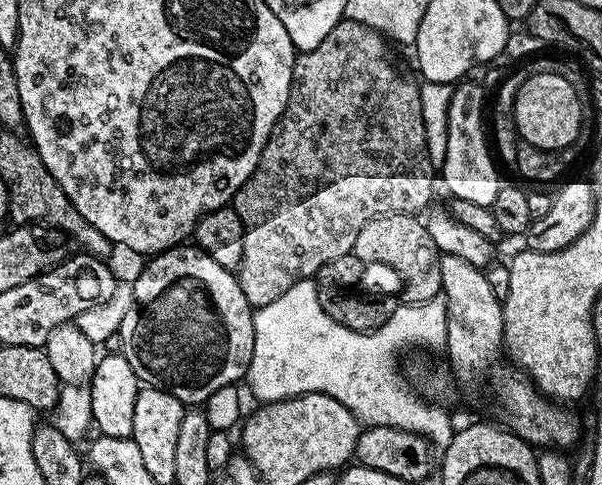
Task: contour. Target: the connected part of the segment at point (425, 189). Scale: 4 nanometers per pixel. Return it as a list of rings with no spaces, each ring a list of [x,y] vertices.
[[[342,19],[335,27],[331,27],[331,35],[327,35],[327,39],[319,43],[319,47],[296,54],[287,107],[281,118],[277,120],[277,126],[271,131],[259,155],[259,163],[255,171],[251,171],[251,175],[243,183],[243,187],[239,187],[239,191],[231,202],[231,208],[236,211],[243,223],[243,259],[239,270],[239,280],[243,287],[243,295],[247,295],[250,305],[260,307],[267,303],[275,303],[275,299],[279,299],[283,291],[295,287],[297,281],[302,278],[316,278],[317,272],[327,263],[331,263],[331,259],[339,259],[343,255],[352,253],[355,239],[359,231],[363,231],[363,223],[381,217],[384,213],[417,215],[422,212],[420,209],[430,208],[429,200],[433,197],[435,168],[428,155],[427,131],[424,129],[423,106],[420,103],[421,85],[413,82],[409,77],[404,77],[393,66],[393,61],[389,58],[389,49],[385,43],[387,44],[386,38],[377,30],[363,23]]]

